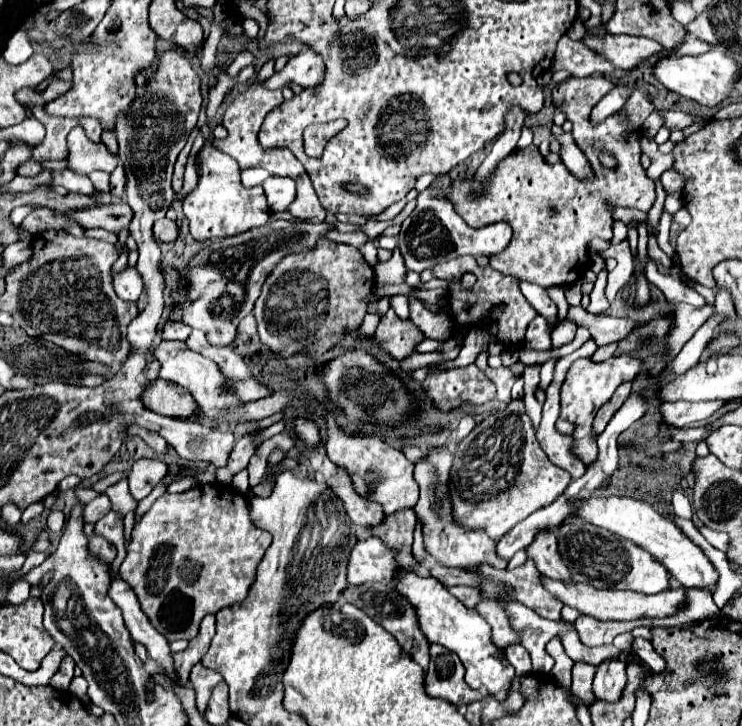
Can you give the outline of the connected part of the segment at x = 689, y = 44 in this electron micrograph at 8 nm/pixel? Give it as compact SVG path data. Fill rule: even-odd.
M687 39L683 45L681 45L681 49L677 51L679 55L699 55L699 53L707 53L711 47L709 45L705 45L705 41L697 41L697 39Z

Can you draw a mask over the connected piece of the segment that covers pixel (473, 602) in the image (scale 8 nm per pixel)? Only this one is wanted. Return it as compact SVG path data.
M449 587L449 593L457 597L461 603L465 603L469 609L475 609L483 601L481 589L475 587Z

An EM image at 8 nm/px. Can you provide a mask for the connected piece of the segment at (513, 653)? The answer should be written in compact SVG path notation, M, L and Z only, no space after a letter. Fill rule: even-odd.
M509 645L505 648L505 657L514 667L516 675L527 675L532 670L532 663L529 652L521 645Z

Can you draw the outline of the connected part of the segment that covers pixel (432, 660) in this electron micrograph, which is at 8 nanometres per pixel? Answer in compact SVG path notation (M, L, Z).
M429 645L429 671L425 675L425 691L455 705L467 705L483 699L481 693L465 683L465 667L455 653L443 645Z

